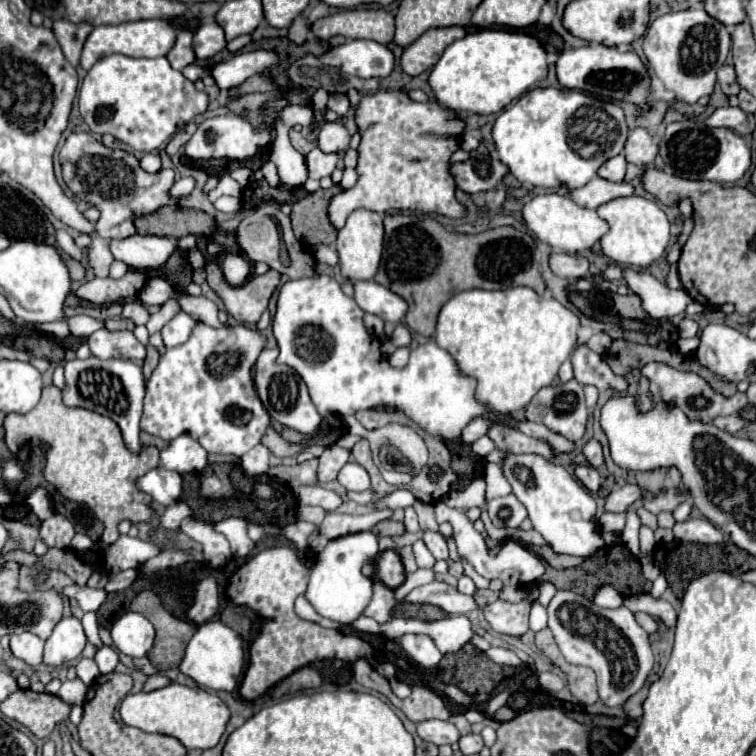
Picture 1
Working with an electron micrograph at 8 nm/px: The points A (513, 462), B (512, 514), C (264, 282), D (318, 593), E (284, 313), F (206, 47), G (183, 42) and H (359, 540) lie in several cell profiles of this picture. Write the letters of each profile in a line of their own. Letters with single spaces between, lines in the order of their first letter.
A
B
C
D H
E
F
G

